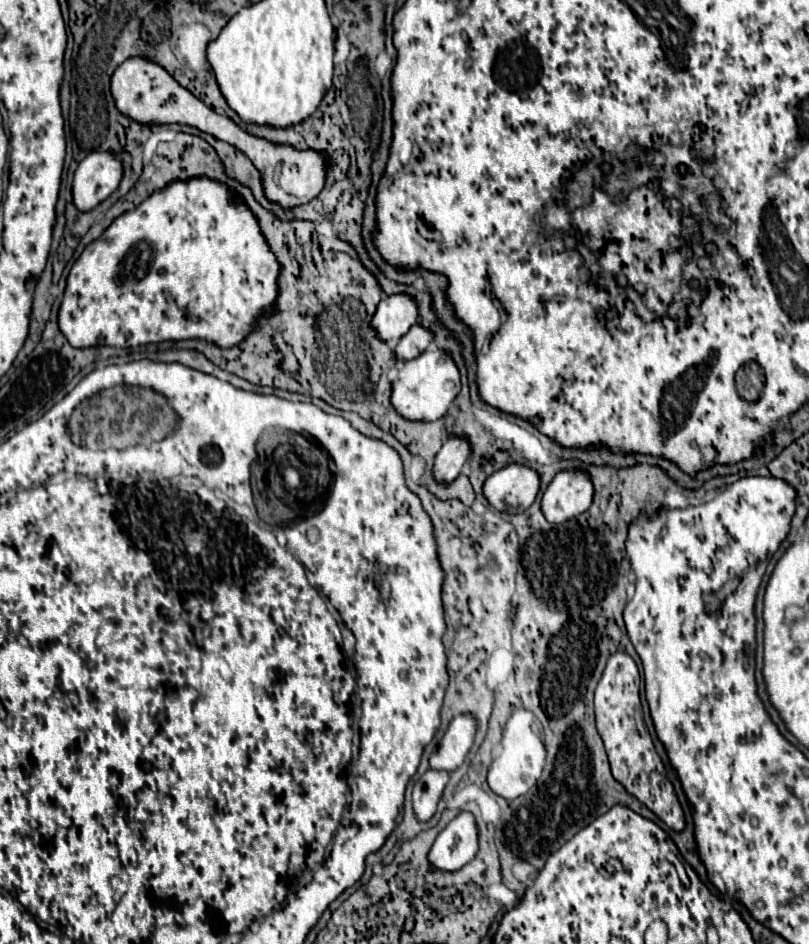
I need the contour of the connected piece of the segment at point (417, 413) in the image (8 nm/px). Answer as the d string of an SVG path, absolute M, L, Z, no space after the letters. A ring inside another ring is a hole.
M436 347L426 349L418 359L404 361L402 371L400 365L390 375L392 381L392 407L396 413L400 413L408 421L436 421L444 415L448 415L450 403L460 393L460 375L452 359Z

